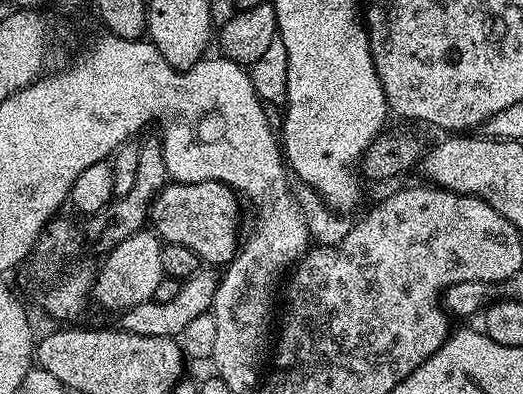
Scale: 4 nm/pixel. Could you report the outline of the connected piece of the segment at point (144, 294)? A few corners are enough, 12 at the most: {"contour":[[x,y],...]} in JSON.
{"contour":[[140,231],[106,254],[93,297],[126,311],[165,278],[164,242]]}

